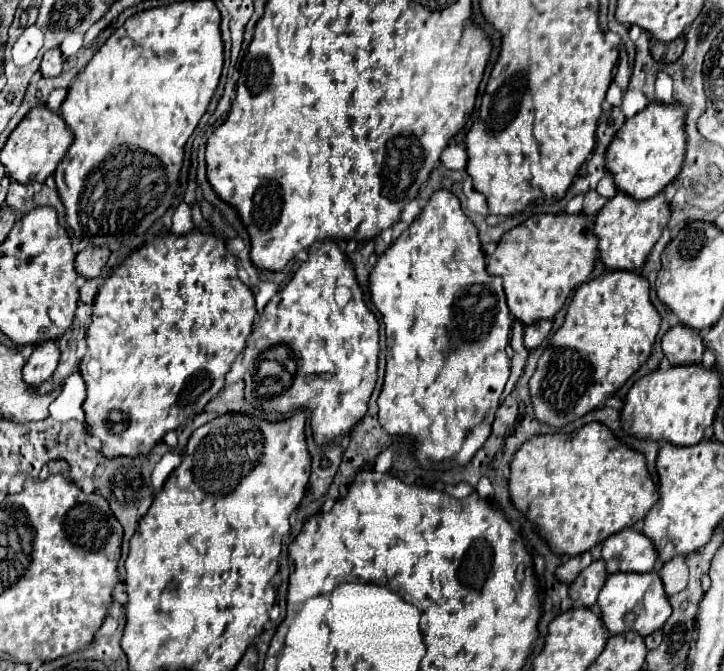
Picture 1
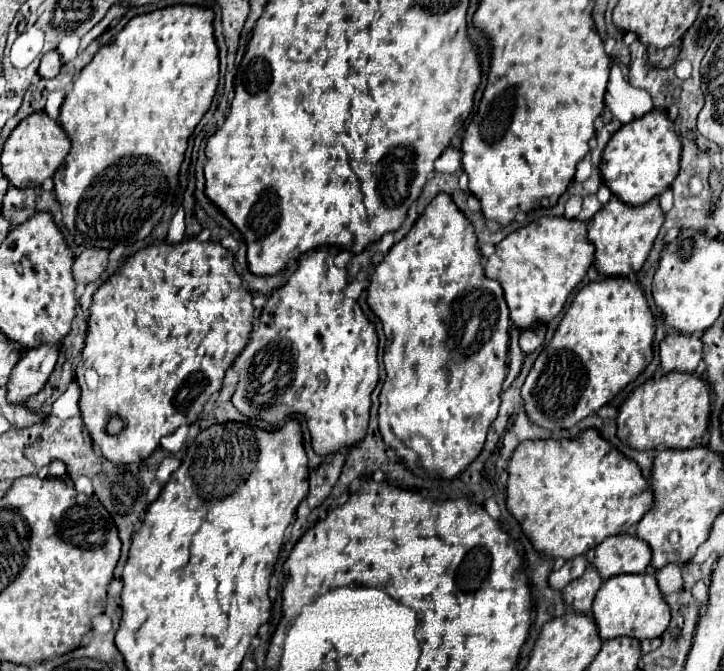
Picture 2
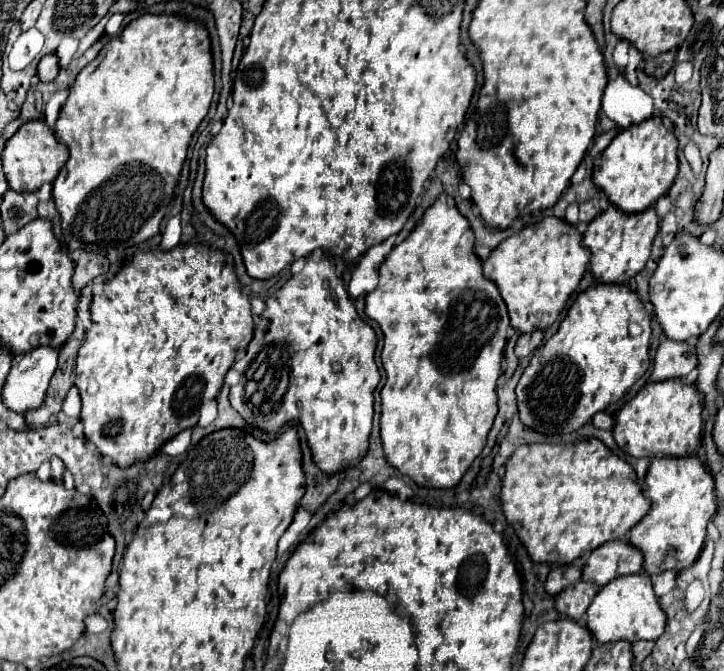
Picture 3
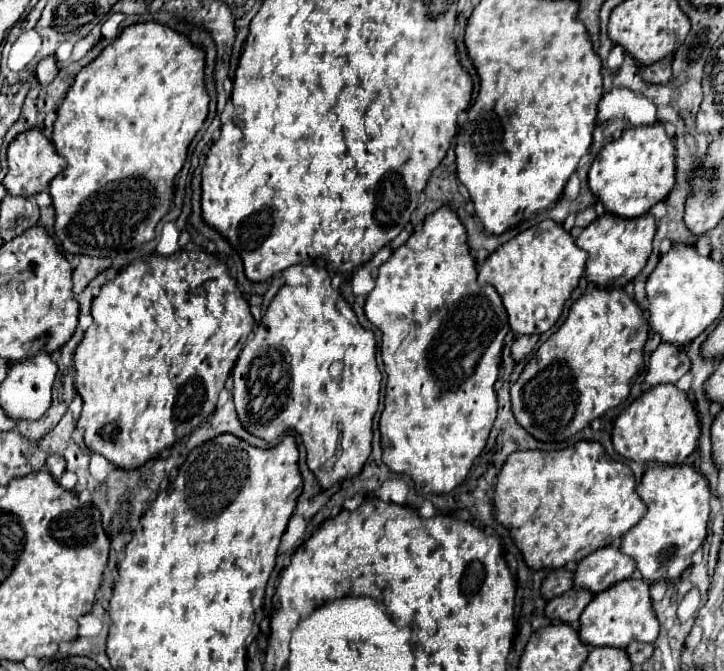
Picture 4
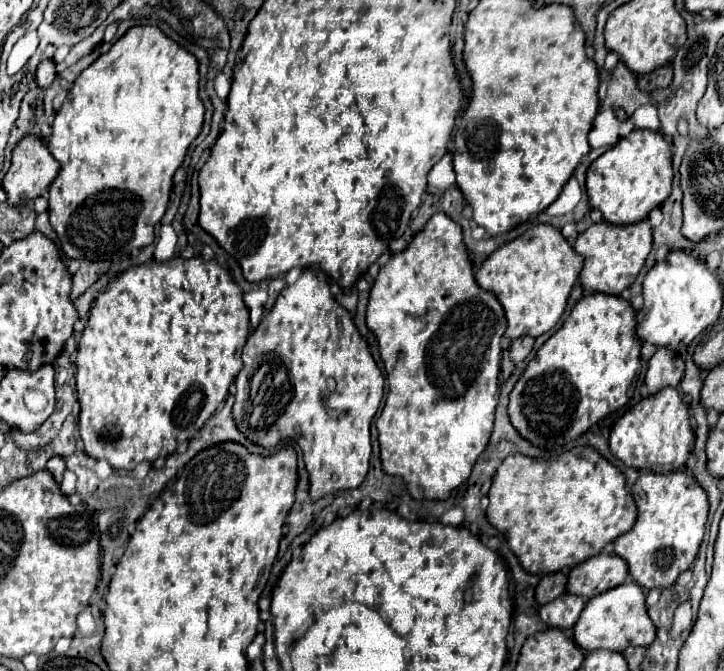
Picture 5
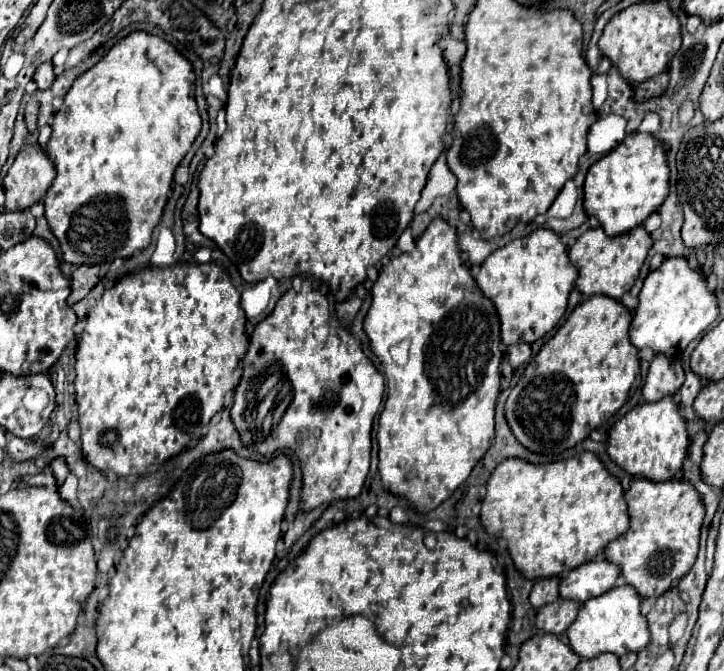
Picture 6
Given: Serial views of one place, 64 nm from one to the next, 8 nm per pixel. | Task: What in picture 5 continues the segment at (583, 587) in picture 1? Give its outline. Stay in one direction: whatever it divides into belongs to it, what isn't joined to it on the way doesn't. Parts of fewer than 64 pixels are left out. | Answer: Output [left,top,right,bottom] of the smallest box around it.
[540,594,586,630]

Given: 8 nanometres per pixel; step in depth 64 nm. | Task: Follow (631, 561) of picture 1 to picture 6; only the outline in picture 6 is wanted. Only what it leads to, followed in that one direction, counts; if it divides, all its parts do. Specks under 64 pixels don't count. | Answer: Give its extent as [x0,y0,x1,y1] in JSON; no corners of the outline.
[560,560,620,602]

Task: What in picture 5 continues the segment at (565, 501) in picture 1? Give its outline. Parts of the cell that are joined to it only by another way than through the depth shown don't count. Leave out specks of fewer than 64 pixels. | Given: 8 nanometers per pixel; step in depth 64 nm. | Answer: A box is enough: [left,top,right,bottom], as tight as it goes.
[486,446,636,574]

